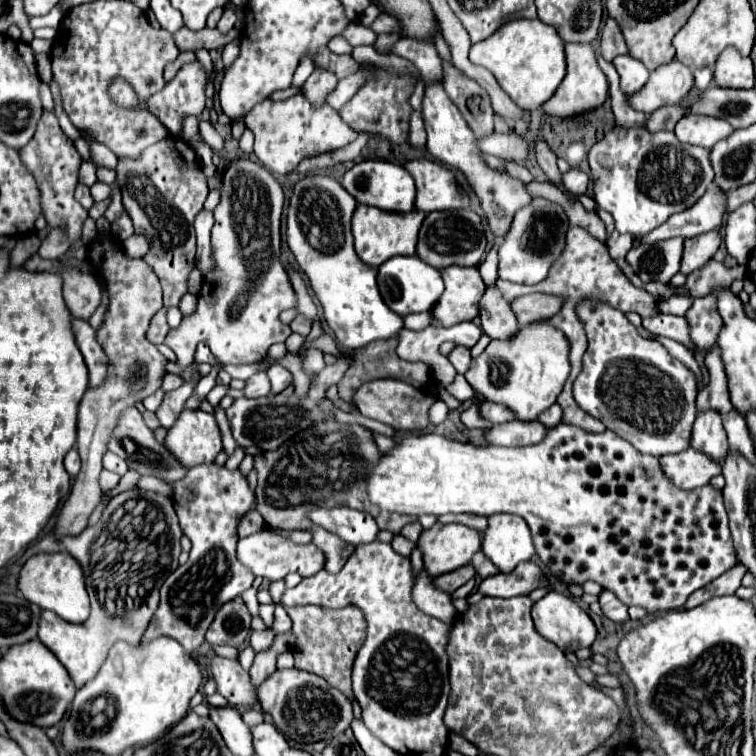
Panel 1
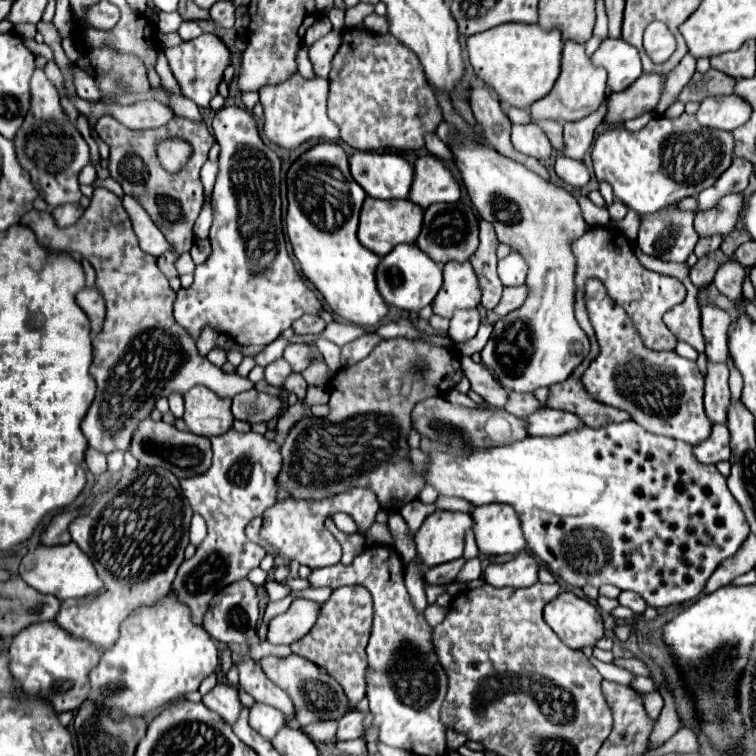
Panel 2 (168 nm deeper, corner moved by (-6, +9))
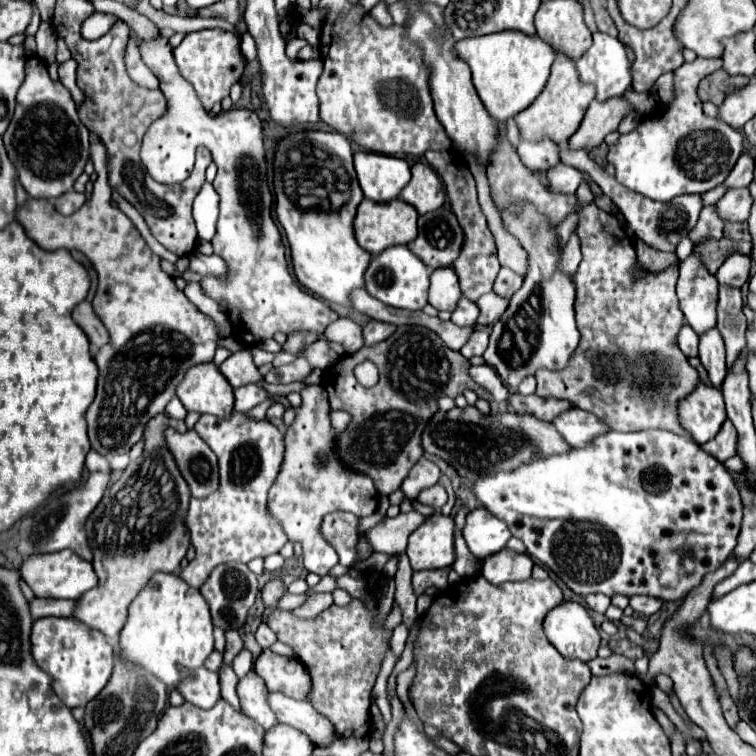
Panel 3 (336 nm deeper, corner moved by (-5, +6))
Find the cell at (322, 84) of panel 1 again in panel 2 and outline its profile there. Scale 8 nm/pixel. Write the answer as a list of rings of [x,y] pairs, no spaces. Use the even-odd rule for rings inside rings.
[[[330,31],[326,37],[312,43],[312,47],[308,49],[308,55],[310,55],[310,61],[312,61],[314,73],[318,77],[328,77],[332,57],[334,57],[338,47],[340,47],[340,33],[338,31]]]

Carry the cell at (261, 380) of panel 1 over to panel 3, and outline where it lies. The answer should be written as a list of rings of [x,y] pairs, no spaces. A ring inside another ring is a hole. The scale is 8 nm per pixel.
[[[297,358],[291,364],[285,364],[285,366],[279,366],[279,368],[271,368],[265,374],[265,380],[271,382],[271,384],[291,384],[291,382],[303,380],[309,372],[311,372],[311,366],[307,364],[307,360]]]

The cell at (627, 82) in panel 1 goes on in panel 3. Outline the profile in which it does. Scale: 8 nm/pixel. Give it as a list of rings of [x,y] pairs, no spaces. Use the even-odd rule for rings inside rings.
[[[603,32],[593,34],[591,48],[575,62],[583,82],[597,86],[597,100],[621,96],[631,88],[631,60],[625,46]]]

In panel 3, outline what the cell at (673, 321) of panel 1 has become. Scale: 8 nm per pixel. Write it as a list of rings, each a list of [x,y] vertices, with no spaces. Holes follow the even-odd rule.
[[[685,322],[679,330],[679,336],[677,336],[677,344],[681,348],[681,352],[685,356],[697,356],[697,346],[699,346],[699,336],[695,334],[695,330]]]

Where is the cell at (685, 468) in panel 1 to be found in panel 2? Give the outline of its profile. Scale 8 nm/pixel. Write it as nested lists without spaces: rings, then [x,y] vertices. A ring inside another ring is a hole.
[[[714,425],[712,435],[704,443],[694,445],[694,453],[696,453],[698,461],[704,461],[708,465],[730,459],[730,433],[728,433],[728,427],[726,425]]]

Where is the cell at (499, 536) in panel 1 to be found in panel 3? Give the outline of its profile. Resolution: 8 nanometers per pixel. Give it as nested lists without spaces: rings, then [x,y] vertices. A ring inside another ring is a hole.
[[[475,508],[467,514],[463,538],[469,550],[479,560],[483,560],[485,556],[491,556],[503,550],[507,540],[511,538],[511,532],[507,524],[503,524],[503,520],[499,520],[497,516],[491,516],[487,508]]]

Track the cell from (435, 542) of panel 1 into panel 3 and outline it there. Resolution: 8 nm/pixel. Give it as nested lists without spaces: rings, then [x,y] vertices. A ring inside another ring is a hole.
[[[435,512],[417,530],[413,530],[407,544],[407,556],[411,560],[411,568],[435,570],[451,566],[455,560],[453,528],[455,522],[451,516]]]

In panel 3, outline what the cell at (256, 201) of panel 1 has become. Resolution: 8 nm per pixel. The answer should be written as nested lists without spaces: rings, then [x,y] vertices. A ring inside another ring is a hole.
[[[159,36],[151,42],[143,40],[139,50],[143,62],[157,76],[161,92],[169,104],[167,114],[155,120],[143,138],[141,162],[145,164],[147,172],[163,184],[179,182],[179,166],[185,166],[187,142],[197,142],[197,146],[205,144],[213,154],[213,162],[217,164],[218,174],[213,187],[221,196],[221,212],[217,234],[213,236],[211,244],[213,254],[225,260],[227,274],[203,276],[199,282],[203,292],[217,304],[225,306],[233,334],[247,346],[273,338],[275,332],[289,334],[295,330],[311,330],[323,336],[327,324],[339,316],[323,300],[301,288],[289,274],[281,232],[271,218],[273,196],[267,182],[261,120],[253,110],[245,108],[231,108],[229,112],[221,112],[219,116],[211,118],[199,104],[191,84],[179,76],[167,38]]]

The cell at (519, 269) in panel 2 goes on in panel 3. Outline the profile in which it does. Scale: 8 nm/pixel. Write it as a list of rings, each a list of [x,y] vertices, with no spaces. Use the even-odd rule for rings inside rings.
[[[501,268],[501,270],[499,270],[499,276],[497,276],[497,280],[495,280],[493,290],[495,290],[499,296],[503,296],[503,298],[511,298],[511,296],[521,288],[521,284],[523,284],[523,278],[521,278],[519,274],[515,274],[515,272],[509,270],[509,268]]]

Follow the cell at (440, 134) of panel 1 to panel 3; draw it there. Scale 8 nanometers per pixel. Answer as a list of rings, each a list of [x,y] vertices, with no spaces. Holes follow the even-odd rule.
[[[525,200],[519,202],[519,210],[501,210],[501,220],[503,226],[519,240],[519,244],[525,248],[525,252],[529,254],[529,268],[527,268],[527,276],[523,286],[519,288],[519,292],[515,292],[515,296],[511,298],[509,308],[505,310],[505,314],[497,320],[497,324],[493,326],[491,332],[491,340],[489,340],[489,348],[485,350],[483,358],[485,362],[495,368],[495,372],[501,376],[501,380],[509,386],[509,388],[517,388],[525,378],[535,376],[535,372],[539,368],[547,368],[547,370],[563,370],[567,366],[567,360],[571,360],[571,354],[575,352],[575,348],[579,346],[581,334],[577,330],[575,324],[575,284],[573,284],[573,276],[565,274],[559,264],[561,264],[561,238],[557,234],[557,226],[553,226],[547,216],[543,216],[541,212],[535,212],[535,208],[531,208],[531,204],[527,204]]]

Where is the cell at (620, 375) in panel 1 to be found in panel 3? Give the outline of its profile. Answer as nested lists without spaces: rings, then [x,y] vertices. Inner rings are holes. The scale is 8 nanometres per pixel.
[[[697,384],[695,390],[679,400],[679,424],[689,432],[697,444],[713,440],[725,422],[725,404],[717,388]]]

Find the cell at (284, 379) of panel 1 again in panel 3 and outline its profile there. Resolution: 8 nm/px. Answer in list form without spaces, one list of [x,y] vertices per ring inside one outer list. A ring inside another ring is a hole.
[[[323,338],[305,346],[301,350],[301,358],[305,358],[311,364],[311,368],[319,368],[319,370],[325,370],[339,360],[339,356],[329,348],[329,342]]]

